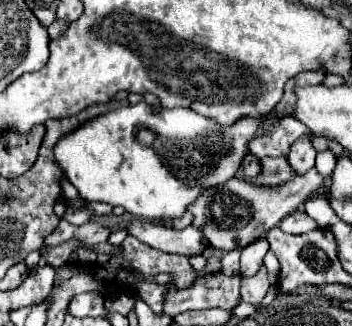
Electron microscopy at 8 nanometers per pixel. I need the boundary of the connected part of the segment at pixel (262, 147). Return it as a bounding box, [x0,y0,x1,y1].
[248,117,312,159]

